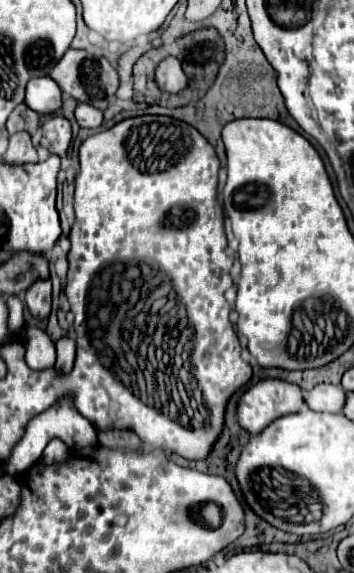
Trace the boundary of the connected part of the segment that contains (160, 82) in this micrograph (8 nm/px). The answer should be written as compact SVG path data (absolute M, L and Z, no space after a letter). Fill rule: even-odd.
M167 57L159 61L159 65L155 67L155 81L157 87L167 93L179 93L183 91L183 87L187 87L187 75L181 69L179 59L175 57Z

